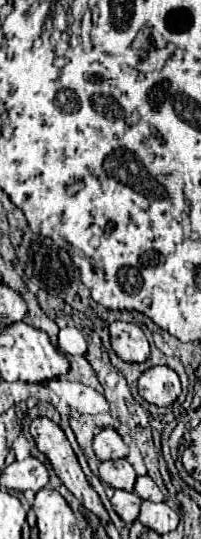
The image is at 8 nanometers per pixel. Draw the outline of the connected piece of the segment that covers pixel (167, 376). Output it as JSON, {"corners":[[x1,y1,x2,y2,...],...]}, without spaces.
{"corners":[[152,366,138,378,138,394,156,406,170,406,180,396,178,374,168,366]]}

